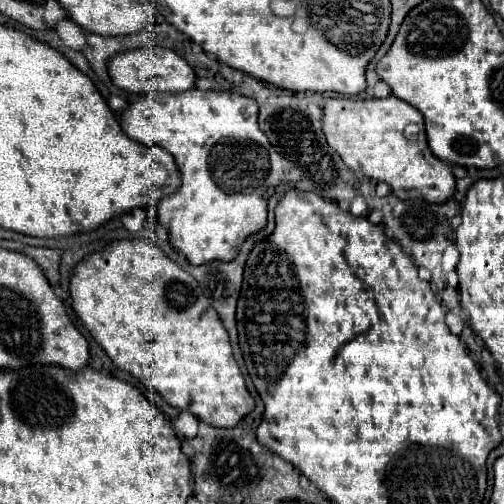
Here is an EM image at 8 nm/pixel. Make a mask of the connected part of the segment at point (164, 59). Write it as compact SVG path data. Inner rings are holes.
M147 46L137 50L119 52L115 58L109 60L109 76L115 86L133 94L151 94L151 92L181 92L191 90L195 86L195 72L193 68L173 50L163 46Z

